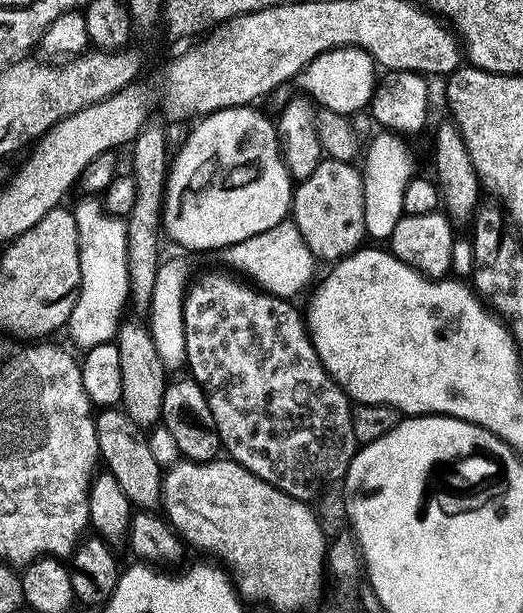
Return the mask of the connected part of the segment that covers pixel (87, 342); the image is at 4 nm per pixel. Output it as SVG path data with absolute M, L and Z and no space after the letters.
M94 195L83 196L72 212L79 229L81 285L72 315L66 324L71 339L88 350L109 344L118 334L118 325L129 300L130 280L127 265L127 225L123 218L107 213Z

